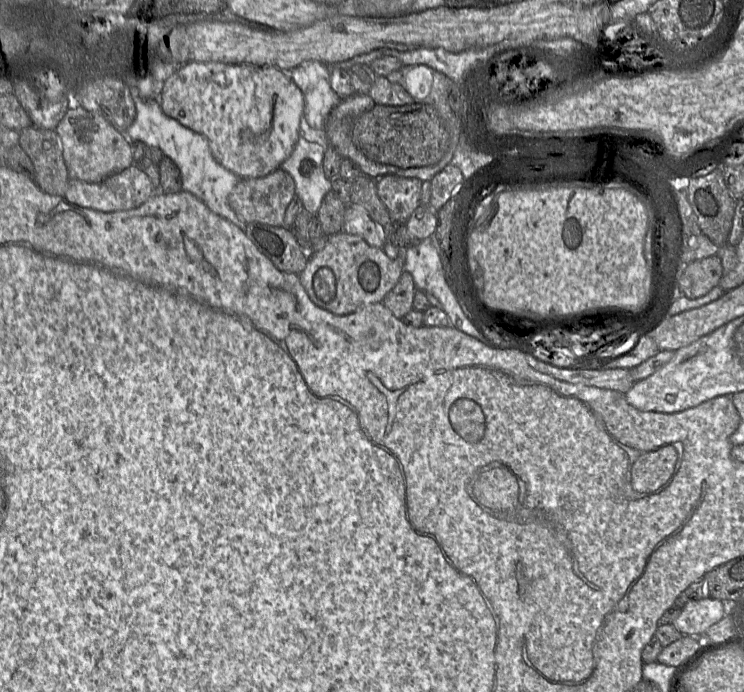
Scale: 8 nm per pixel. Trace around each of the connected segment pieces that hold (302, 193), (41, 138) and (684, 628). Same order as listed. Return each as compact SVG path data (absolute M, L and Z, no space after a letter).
M299 136L291 155L279 167L293 178L295 195L302 201L303 208L315 216L323 198L331 191L331 181L323 170L326 148Z
M30 126L19 132L19 145L34 166L34 181L50 194L64 197L69 183L62 144L55 130Z
M714 598L689 601L672 623L684 636L701 636L724 617L724 603Z

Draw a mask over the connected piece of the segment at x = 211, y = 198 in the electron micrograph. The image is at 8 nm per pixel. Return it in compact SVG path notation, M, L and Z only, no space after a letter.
M134 77L134 83L131 86L131 95L136 106L136 117L125 132L126 137L130 141L141 141L147 146L159 148L164 156L172 159L179 168L184 191L192 193L202 200L214 213L231 221L244 231L247 223L240 220L228 202L229 194L240 178L216 161L206 137L167 116L162 111L157 100L143 99L136 87L136 77Z

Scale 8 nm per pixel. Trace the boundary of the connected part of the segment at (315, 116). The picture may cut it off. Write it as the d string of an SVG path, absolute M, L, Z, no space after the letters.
M308 60L288 72L292 81L298 86L304 96L304 118L313 129L323 129L330 112L341 99L330 85L330 66L320 61Z

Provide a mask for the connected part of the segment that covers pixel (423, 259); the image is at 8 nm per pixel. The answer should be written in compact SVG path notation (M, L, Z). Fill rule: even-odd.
M434 235L432 239L417 241L407 248L404 255L403 269L412 275L416 288L427 294L431 305L440 307L447 314L450 326L476 338L486 345L490 345L490 341L468 320L460 304L447 286L444 278L440 251L441 250L436 245Z

